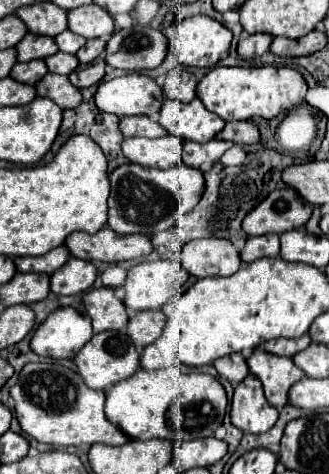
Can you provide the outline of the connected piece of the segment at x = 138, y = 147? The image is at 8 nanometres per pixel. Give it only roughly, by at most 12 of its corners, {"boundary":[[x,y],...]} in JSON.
{"boundary":[[125,138],[129,162],[171,168],[181,162],[181,138]]}

